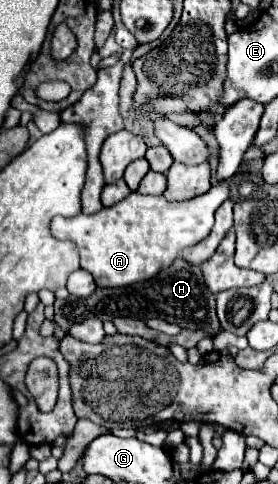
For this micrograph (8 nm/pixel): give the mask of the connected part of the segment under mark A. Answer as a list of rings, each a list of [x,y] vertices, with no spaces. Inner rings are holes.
[[[219,182],[209,192],[183,202],[169,202],[163,196],[143,196],[139,192],[129,194],[125,200],[117,202],[111,208],[103,208],[97,214],[77,214],[71,218],[55,216],[53,218],[53,236],[59,240],[73,240],[77,244],[79,256],[81,256],[81,268],[93,274],[97,286],[101,288],[123,288],[137,282],[151,280],[161,270],[167,270],[175,258],[181,254],[183,248],[195,246],[201,240],[205,240],[213,228],[213,214],[215,210],[229,198],[229,188],[225,182]]]

